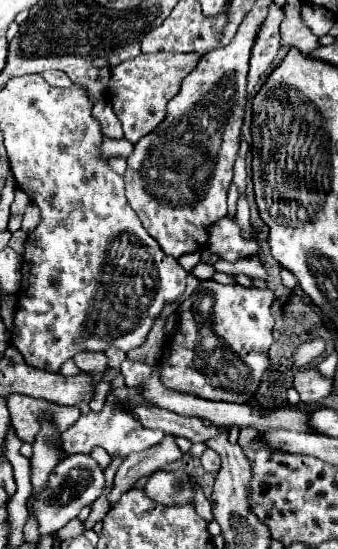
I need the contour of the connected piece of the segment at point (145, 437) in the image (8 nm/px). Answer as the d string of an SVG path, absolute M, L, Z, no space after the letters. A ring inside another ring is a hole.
M130 387L114 389L114 393L108 397L108 403L104 405L104 409L102 409L100 413L80 415L80 419L78 419L72 427L68 427L68 429L62 433L62 447L64 447L66 453L90 453L96 445L100 445L100 447L104 447L112 457L111 464L104 471L106 481L104 491L99 499L93 503L90 517L86 519L86 525L84 525L84 531L92 529L92 527L94 527L94 525L102 520L102 518L108 513L109 505L106 495L110 493L114 486L114 475L122 464L122 461L124 461L124 457L128 457L130 453L138 453L138 451L144 451L144 449L148 449L148 447L154 447L154 445L160 441L160 435L162 435L162 433L158 433L158 431L144 429L144 427L142 427L132 415L128 415L126 411L122 411L122 409L112 409L112 407L114 407L114 405L112 405L114 397L118 397L118 399L126 399L126 395L130 395L132 399L138 399L138 401L144 403L144 405L154 407L152 403L146 403L146 399L142 397L142 391L140 391L140 389L130 389ZM115 453L118 453L118 455L114 456Z

